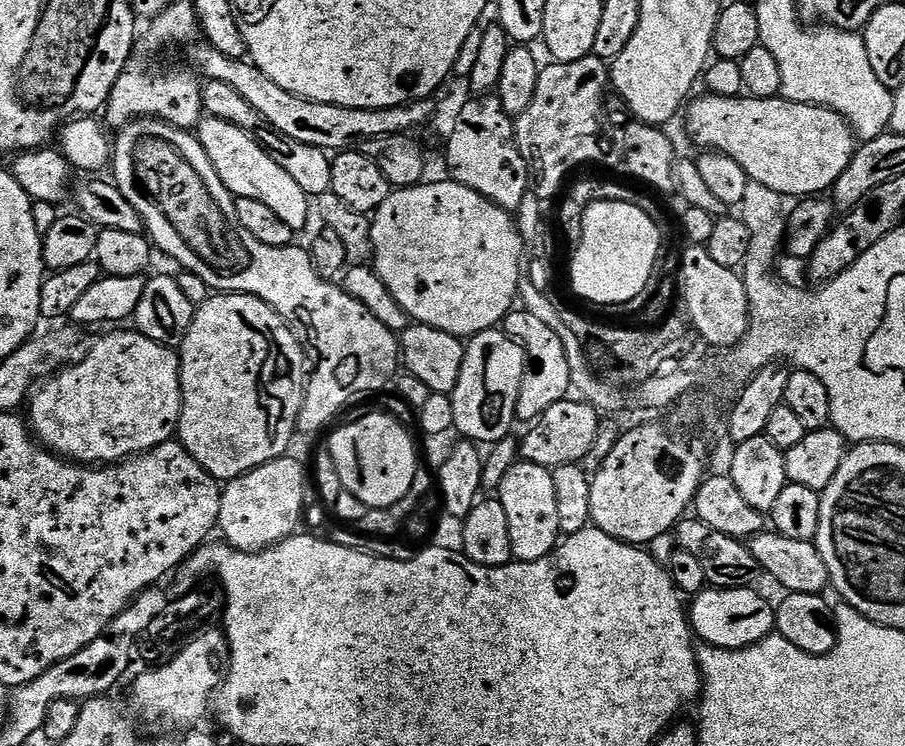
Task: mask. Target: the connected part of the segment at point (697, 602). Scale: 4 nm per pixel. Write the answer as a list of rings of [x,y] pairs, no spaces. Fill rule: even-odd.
[[[705,587],[703,592],[690,600],[690,623],[693,633],[703,643],[713,644],[715,648],[749,648],[759,640],[773,635],[776,632],[776,610],[773,601],[768,601],[762,593],[756,592],[755,587],[751,588],[714,588]]]

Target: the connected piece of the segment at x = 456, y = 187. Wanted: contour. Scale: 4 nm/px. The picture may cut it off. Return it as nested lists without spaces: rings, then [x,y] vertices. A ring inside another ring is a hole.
[[[450,178],[443,179],[438,181],[437,184],[421,182],[414,188],[394,190],[386,198],[386,202],[382,202],[382,206],[376,209],[371,217],[374,267],[376,273],[382,278],[382,282],[386,282],[386,286],[390,286],[390,294],[394,294],[394,298],[398,298],[402,310],[406,310],[406,314],[415,323],[434,326],[438,330],[446,330],[446,334],[471,338],[488,328],[497,327],[504,317],[513,311],[518,300],[517,292],[519,290],[519,270],[524,246],[523,238],[520,237],[517,221],[503,208],[499,208],[497,204],[492,204],[482,194],[478,194],[461,184],[455,184]]]

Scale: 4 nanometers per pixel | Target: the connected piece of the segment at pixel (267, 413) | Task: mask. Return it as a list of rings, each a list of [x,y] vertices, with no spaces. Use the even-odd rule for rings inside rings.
[[[212,294],[206,303],[199,305],[193,311],[192,325],[186,334],[186,338],[178,346],[180,357],[180,393],[184,401],[180,411],[180,427],[178,429],[179,443],[190,455],[200,463],[217,482],[227,482],[262,466],[266,462],[276,460],[285,455],[292,444],[292,435],[297,435],[298,414],[302,410],[304,401],[304,389],[306,387],[306,368],[304,372],[305,349],[302,347],[291,328],[285,324],[284,319],[273,310],[269,304],[262,302],[256,296],[241,296],[239,294]]]

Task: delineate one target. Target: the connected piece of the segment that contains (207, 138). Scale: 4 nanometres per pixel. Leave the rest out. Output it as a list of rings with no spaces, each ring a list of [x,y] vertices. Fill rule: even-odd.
[[[208,116],[201,119],[198,125],[198,139],[206,150],[218,178],[222,178],[222,182],[233,197],[254,198],[254,202],[262,202],[262,206],[274,210],[274,214],[278,214],[278,218],[282,218],[282,222],[286,222],[286,226],[290,226],[293,233],[300,234],[300,231],[307,226],[308,204],[310,208],[309,196],[302,190],[302,186],[298,186],[298,182],[294,182],[294,178],[290,178],[290,174],[286,174],[286,170],[282,170],[282,166],[278,166],[278,162],[274,162],[274,158],[270,158],[267,150],[252,137],[250,132],[242,130],[230,122],[222,122],[218,118]]]

